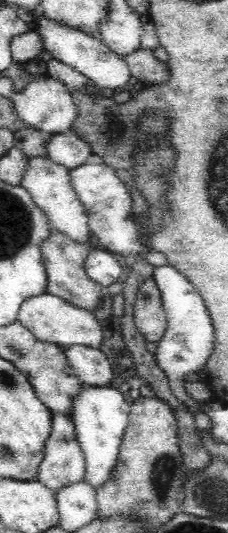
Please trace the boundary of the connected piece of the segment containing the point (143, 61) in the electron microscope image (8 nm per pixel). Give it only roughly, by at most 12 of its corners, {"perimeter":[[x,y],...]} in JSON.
{"perimeter":[[152,49],[123,55],[131,78],[161,85],[169,77]]}

